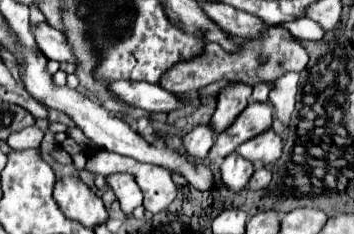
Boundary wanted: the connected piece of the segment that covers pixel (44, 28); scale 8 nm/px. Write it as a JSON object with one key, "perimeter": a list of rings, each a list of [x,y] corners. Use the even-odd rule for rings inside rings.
{"perimeter":[[[47,23],[31,29],[33,31],[33,37],[39,45],[39,49],[45,53],[45,57],[49,59],[55,59],[59,63],[71,63],[71,65],[77,65],[77,59],[75,55],[71,53],[71,47],[65,39],[63,33],[57,33],[57,29],[49,29]]]}

